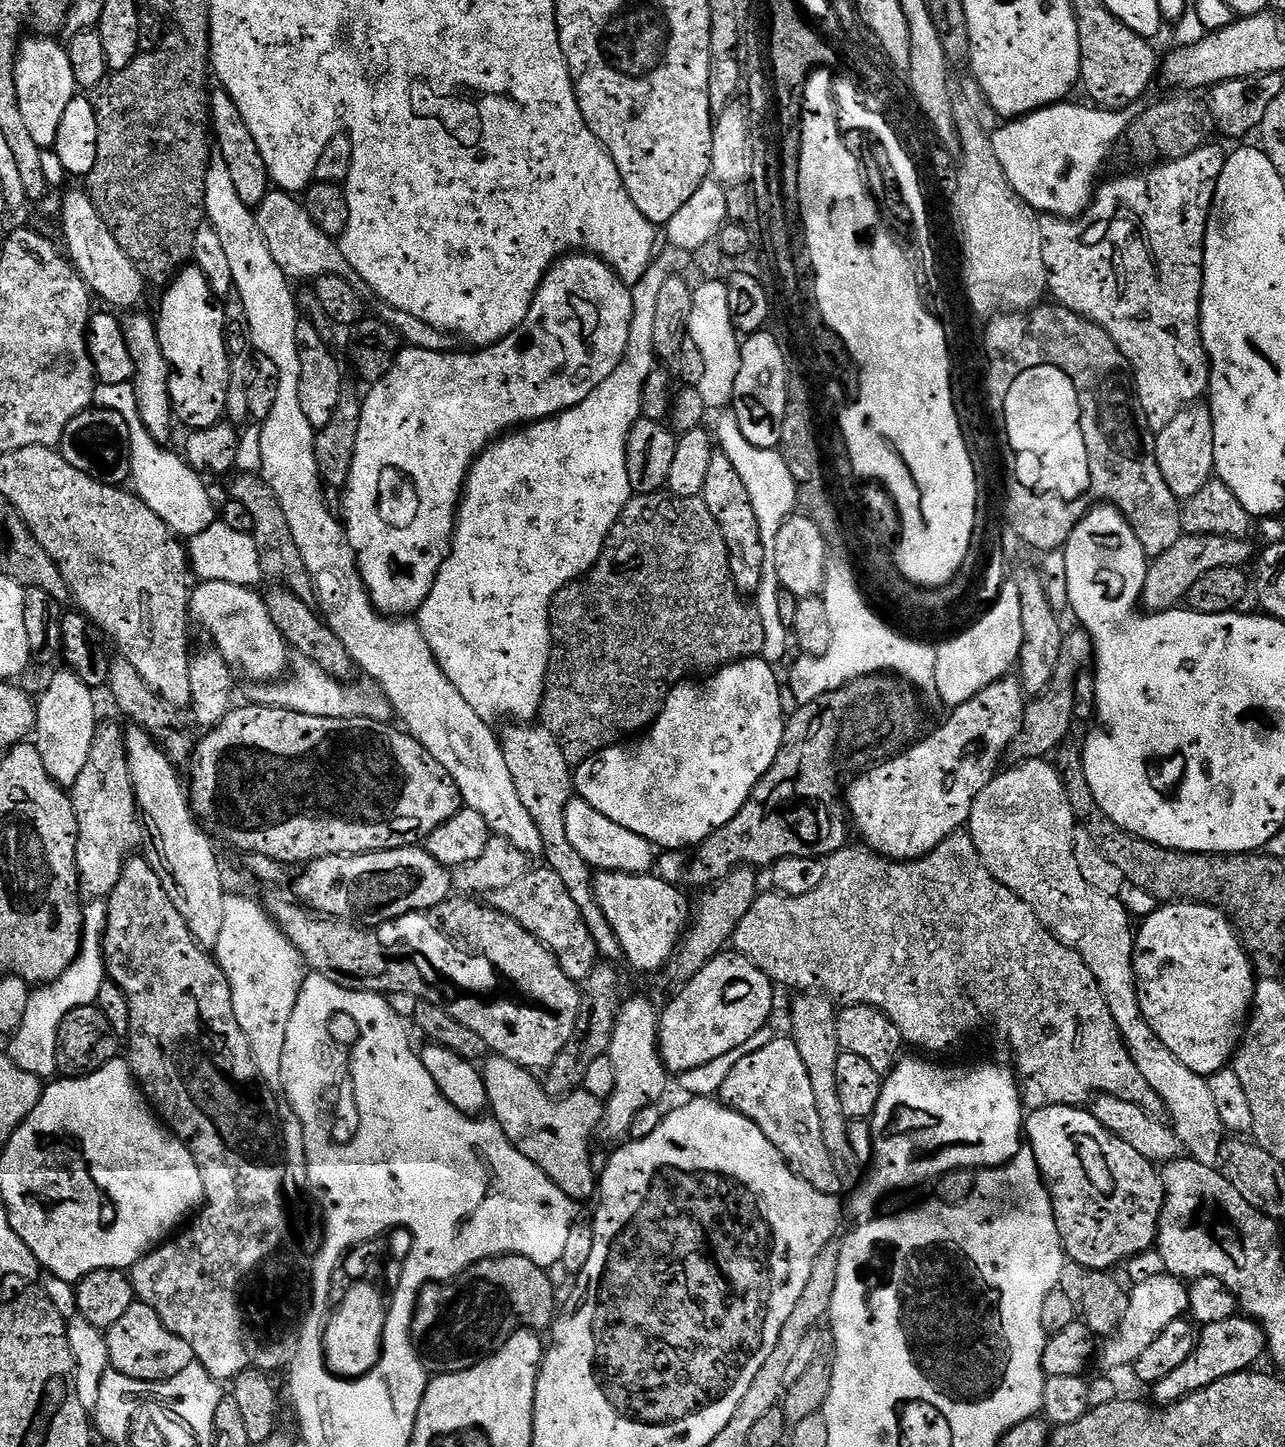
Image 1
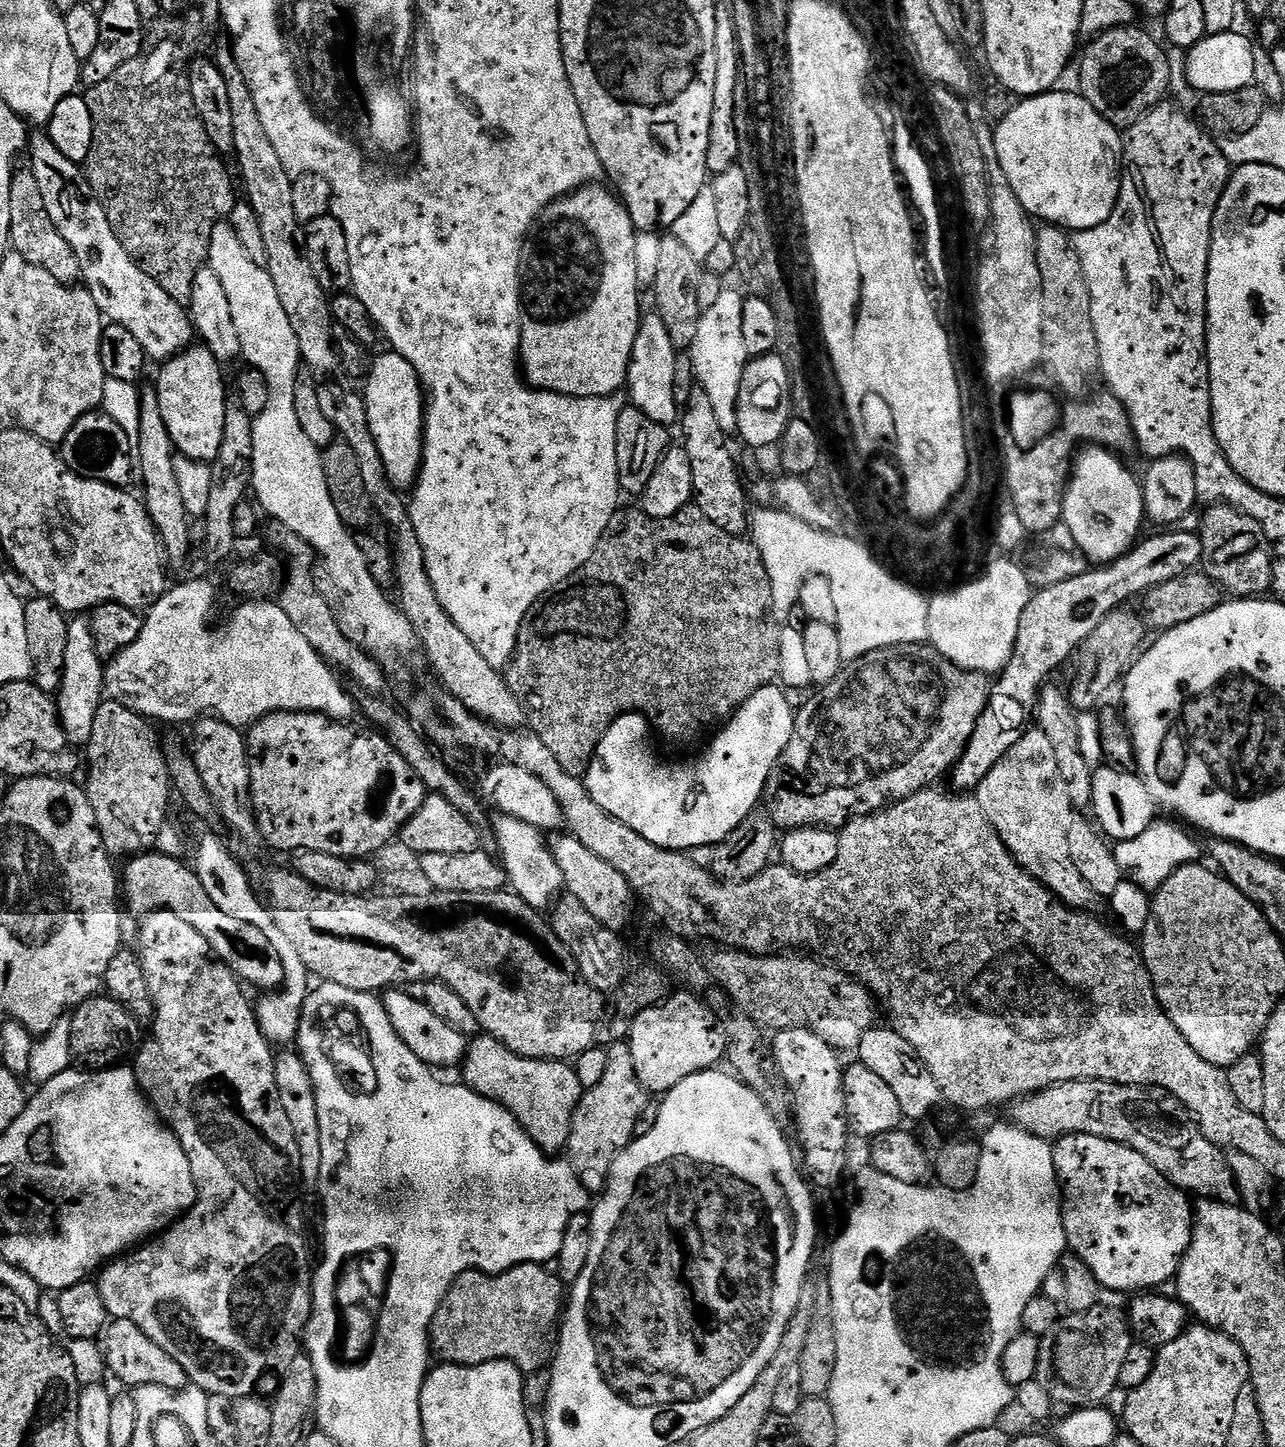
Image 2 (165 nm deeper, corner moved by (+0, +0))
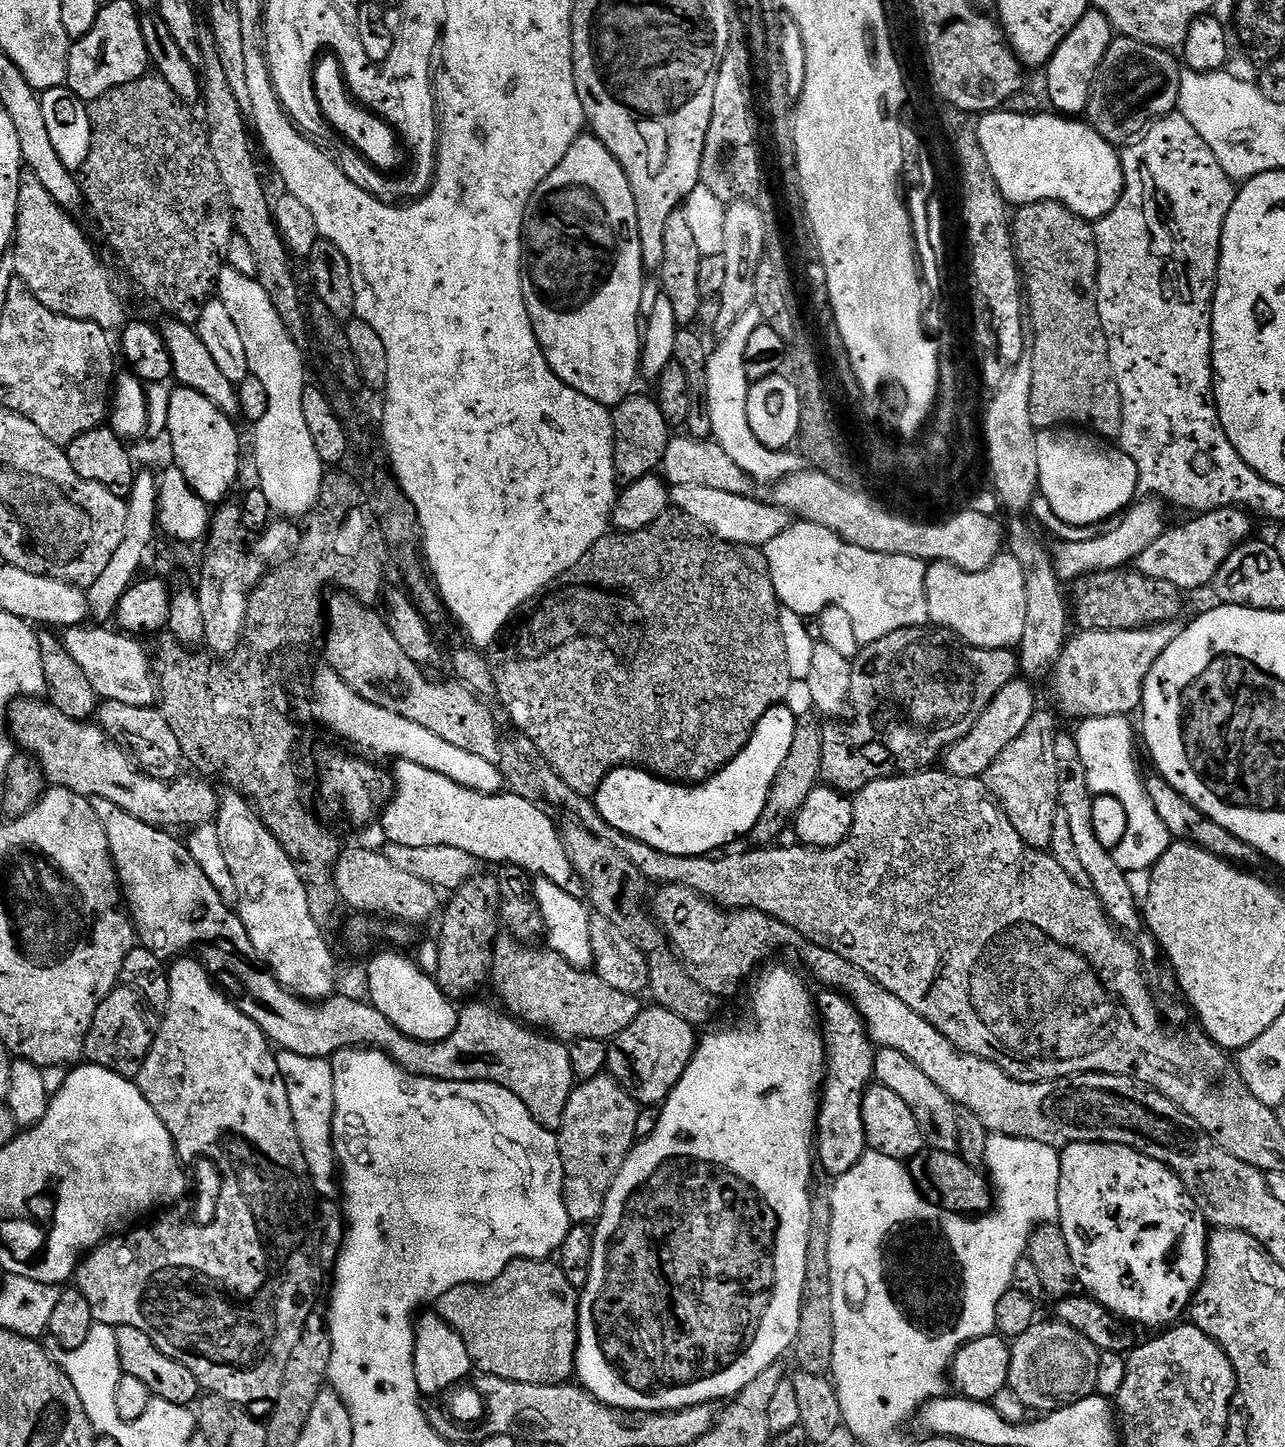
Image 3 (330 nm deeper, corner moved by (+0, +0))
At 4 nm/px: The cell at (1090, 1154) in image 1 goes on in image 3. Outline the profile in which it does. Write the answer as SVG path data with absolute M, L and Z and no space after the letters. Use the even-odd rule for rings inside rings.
M1070 1144L1060 1152L1058 1206L1060 1207L1058 1223L1062 1234L1066 1234L1066 1246L1070 1246L1070 1258L1074 1258L1076 1279L1079 1287L1093 1300L1097 1300L1104 1308L1110 1309L1121 1320L1133 1326L1141 1324L1144 1328L1156 1328L1152 1330L1164 1330L1175 1325L1183 1317L1180 1315L1183 1312L1185 1315L1189 1311L1192 1297L1200 1289L1200 1283L1206 1270L1210 1225L1204 1215L1200 1213L1200 1207L1196 1205L1194 1198L1188 1193L1188 1189L1169 1170L1167 1164L1160 1164L1154 1158L1144 1156L1141 1152L1135 1152L1132 1148L1121 1144Z

